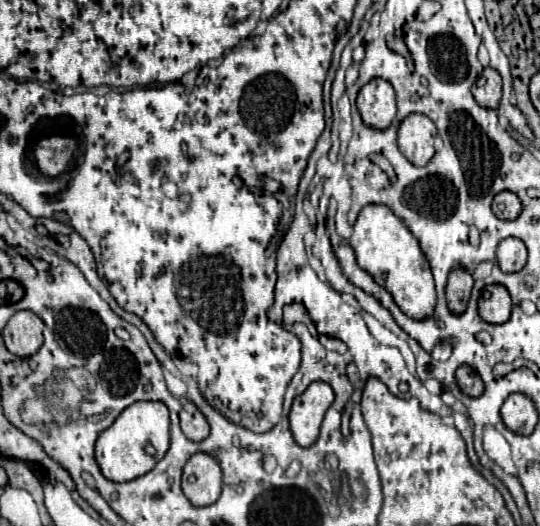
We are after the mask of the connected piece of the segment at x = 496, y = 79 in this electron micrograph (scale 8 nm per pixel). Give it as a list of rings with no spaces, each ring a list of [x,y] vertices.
[[[486,67],[480,77],[476,79],[474,87],[472,87],[474,99],[478,105],[486,107],[486,109],[496,109],[502,97],[502,79],[500,73],[494,71],[492,67]]]

